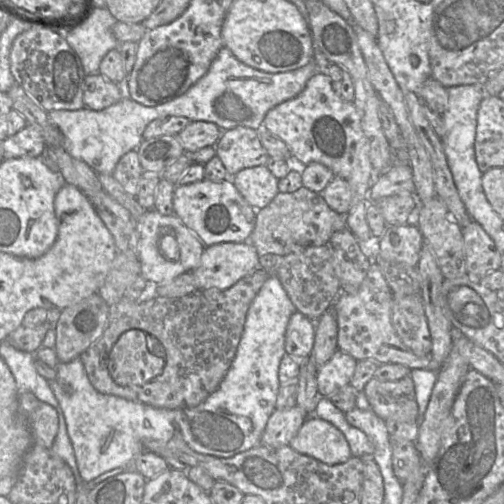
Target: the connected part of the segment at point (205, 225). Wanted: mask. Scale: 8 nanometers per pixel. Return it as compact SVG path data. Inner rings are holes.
M227 178L220 182L203 179L187 185L177 184L173 192L173 211L204 246L208 247L219 243L249 241L257 210L239 194L231 178Z

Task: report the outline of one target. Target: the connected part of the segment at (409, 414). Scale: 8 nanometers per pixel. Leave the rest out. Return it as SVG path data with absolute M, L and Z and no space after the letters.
M410 375L394 381L380 381L373 377L362 391L369 408L382 420L417 423L418 404Z

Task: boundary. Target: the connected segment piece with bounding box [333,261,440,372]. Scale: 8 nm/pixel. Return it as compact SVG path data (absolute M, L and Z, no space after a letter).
M372 261L357 292L340 293L333 303L338 334L338 349L348 353L355 360L373 360L378 364L402 364L409 369L437 371L439 364L432 356L414 354L397 335L391 322L392 291L379 267Z

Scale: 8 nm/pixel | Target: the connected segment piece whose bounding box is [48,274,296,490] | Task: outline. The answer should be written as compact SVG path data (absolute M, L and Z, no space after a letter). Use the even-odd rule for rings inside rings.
M270 274L249 306L236 354L227 374L219 387L204 402L191 409L154 408L121 397L101 394L91 385L79 357L69 363L58 363L55 380L48 382L63 411L78 471L88 489L93 489L97 484L117 474L135 471L133 461L145 451L143 439L169 442L177 428L185 443L193 451L218 458L230 458L260 444L268 419L275 410L280 389L279 366L286 354L285 332L289 319L295 311L296 307L277 276Z

